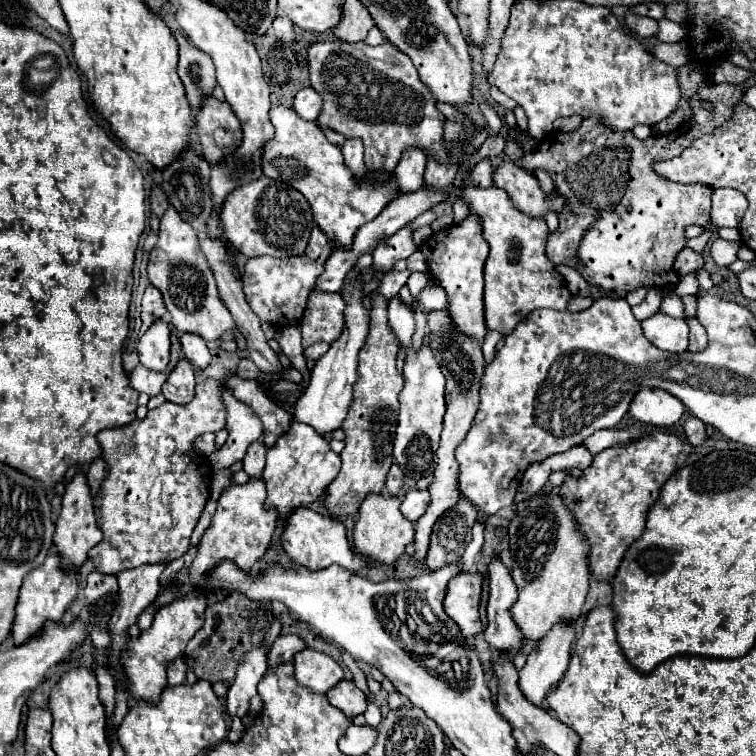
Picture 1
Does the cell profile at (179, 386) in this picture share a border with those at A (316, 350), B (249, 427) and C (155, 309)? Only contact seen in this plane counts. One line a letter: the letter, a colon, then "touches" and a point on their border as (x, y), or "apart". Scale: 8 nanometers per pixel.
A: apart
B: apart
C: apart

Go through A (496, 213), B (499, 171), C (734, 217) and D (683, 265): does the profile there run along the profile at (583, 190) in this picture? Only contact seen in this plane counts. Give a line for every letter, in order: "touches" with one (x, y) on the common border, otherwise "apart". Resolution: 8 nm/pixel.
A: touches (546, 253)
B: touches (563, 200)
C: touches (710, 206)
D: touches (675, 258)

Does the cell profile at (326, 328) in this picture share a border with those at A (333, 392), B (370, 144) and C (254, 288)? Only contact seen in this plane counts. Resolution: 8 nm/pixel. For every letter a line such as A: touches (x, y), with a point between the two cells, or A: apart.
A: touches (343, 316)
B: apart
C: touches (305, 307)

